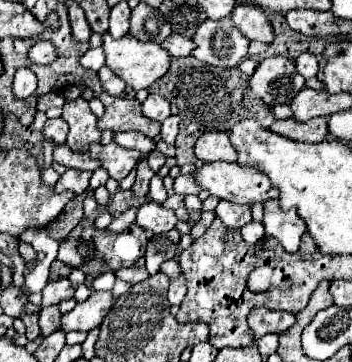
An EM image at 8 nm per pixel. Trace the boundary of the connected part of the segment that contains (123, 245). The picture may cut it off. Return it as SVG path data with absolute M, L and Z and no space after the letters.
M133 223L133 227L121 233L105 233L101 229L95 229L93 243L107 265L117 271L121 267L133 267L137 259L145 255L147 237L145 231Z

